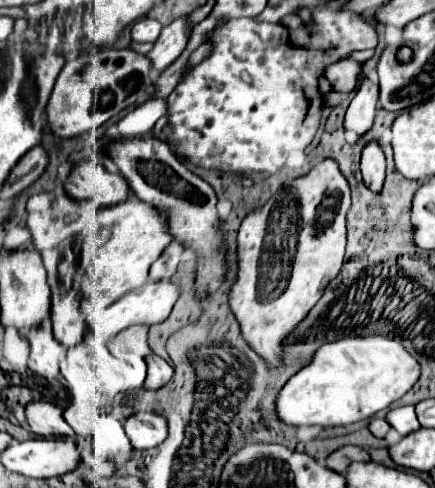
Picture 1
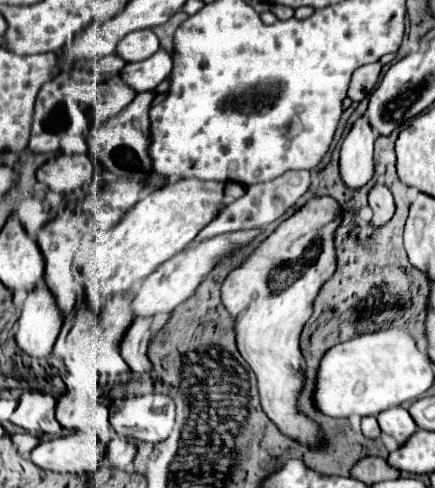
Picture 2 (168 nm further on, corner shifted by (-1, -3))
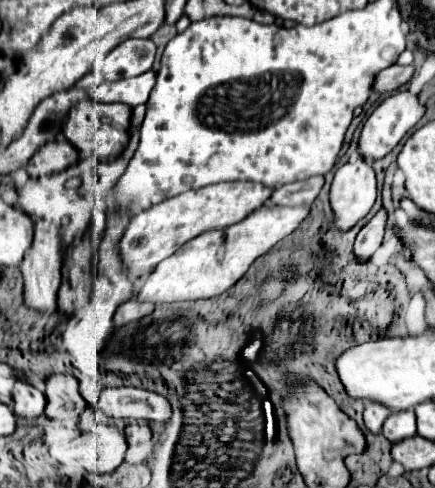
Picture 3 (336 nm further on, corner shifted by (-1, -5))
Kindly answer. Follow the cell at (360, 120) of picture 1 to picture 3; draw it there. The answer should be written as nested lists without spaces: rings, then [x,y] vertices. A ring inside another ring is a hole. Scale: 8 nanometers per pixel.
[[[362,158],[336,170],[330,188],[330,206],[334,212],[334,228],[338,232],[352,230],[374,206],[376,176]]]

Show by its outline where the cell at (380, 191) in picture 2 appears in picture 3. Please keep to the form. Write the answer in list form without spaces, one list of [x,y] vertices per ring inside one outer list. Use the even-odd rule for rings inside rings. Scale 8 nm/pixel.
[[[380,210],[356,236],[354,242],[354,256],[360,264],[368,262],[374,252],[380,248],[384,238],[384,224],[386,224],[386,210]]]

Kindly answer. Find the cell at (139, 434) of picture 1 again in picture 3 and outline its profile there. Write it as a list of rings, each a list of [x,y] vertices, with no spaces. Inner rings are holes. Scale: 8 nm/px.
[[[106,388],[100,394],[98,408],[112,418],[168,422],[170,404],[164,396],[140,388]]]

